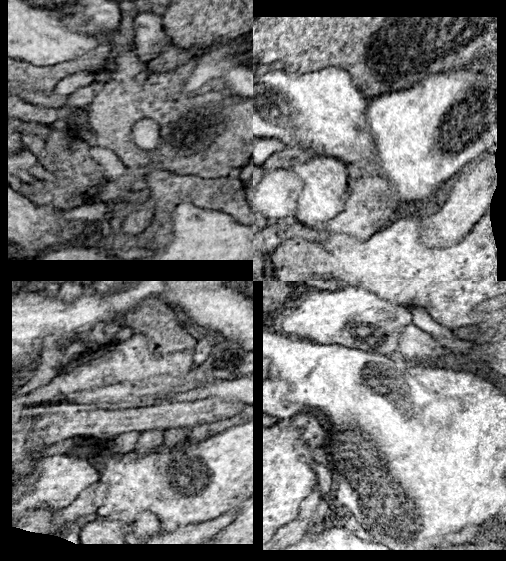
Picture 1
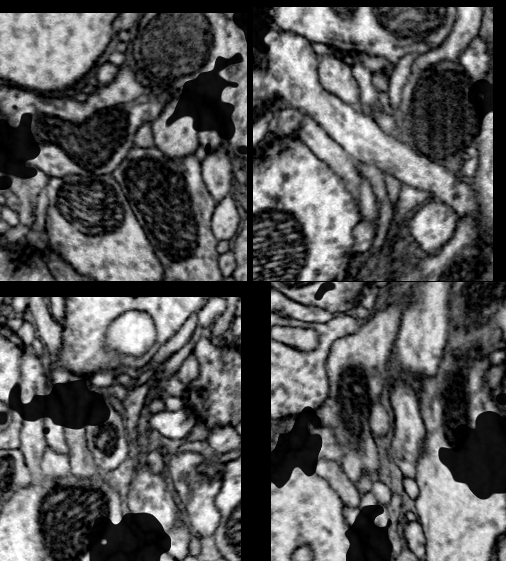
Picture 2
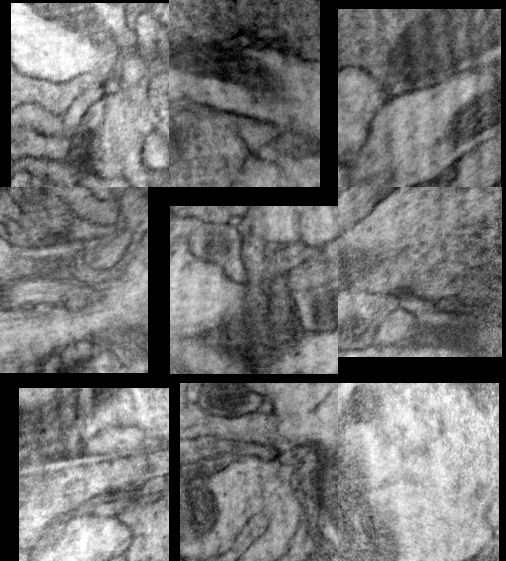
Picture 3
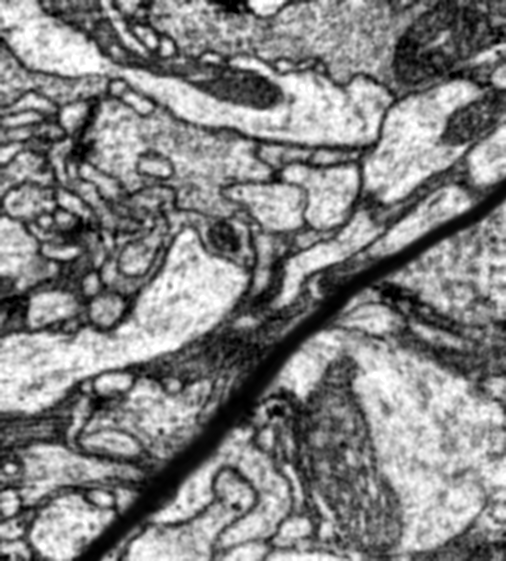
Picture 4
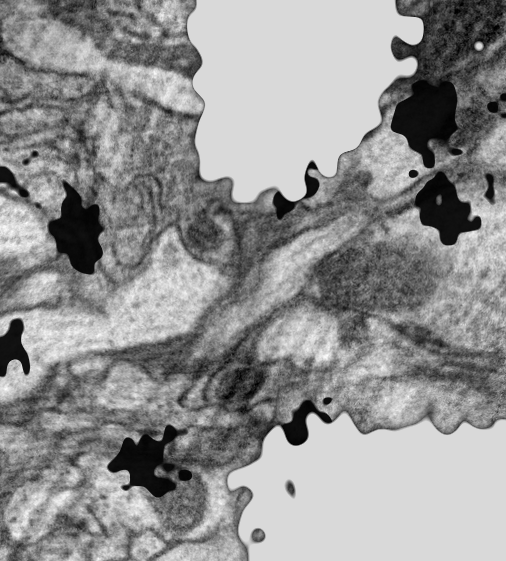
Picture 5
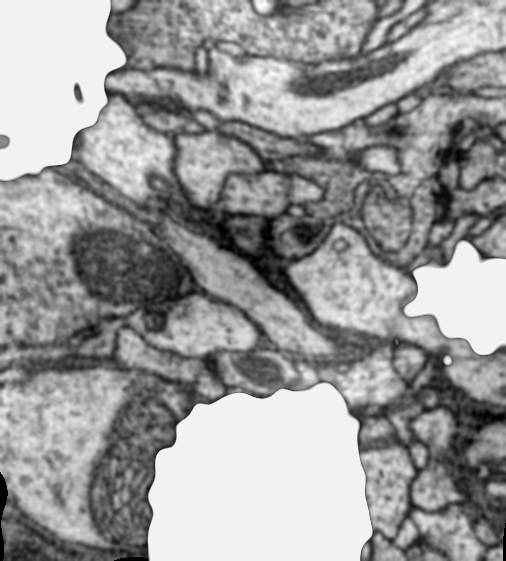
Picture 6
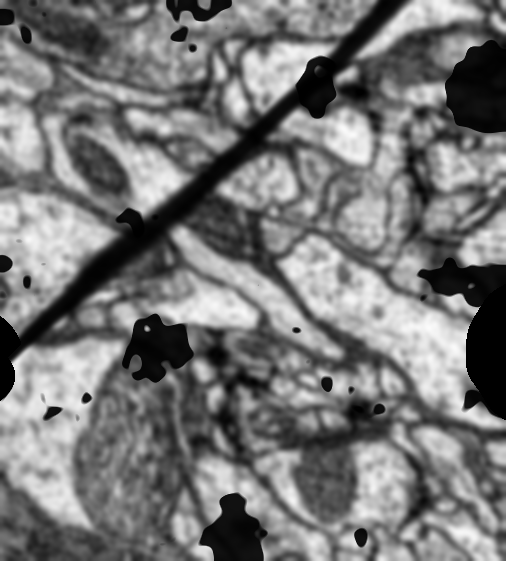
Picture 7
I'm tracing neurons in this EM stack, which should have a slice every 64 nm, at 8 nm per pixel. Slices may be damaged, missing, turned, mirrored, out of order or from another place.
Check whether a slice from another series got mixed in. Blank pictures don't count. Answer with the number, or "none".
2

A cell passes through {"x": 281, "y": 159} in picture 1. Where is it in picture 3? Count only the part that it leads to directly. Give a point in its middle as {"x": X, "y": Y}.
{"x": 287, "y": 143}

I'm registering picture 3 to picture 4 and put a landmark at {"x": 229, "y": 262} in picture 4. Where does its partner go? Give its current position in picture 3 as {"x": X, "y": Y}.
{"x": 215, "y": 274}

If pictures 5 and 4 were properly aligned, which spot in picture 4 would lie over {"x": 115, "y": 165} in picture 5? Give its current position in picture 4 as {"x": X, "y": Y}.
{"x": 116, "y": 172}

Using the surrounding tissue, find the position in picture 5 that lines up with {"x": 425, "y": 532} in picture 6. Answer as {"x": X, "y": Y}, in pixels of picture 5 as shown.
{"x": 61, "y": 510}

